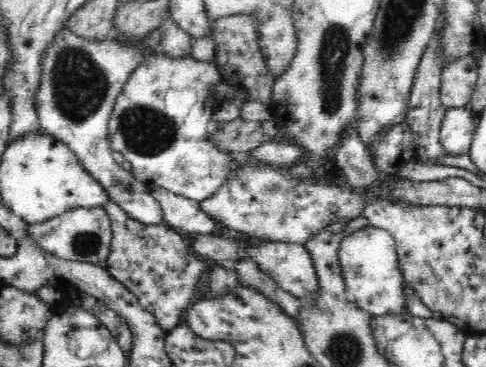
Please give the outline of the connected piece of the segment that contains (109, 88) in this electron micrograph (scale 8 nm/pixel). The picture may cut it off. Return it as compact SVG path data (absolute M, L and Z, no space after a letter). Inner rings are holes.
M64 26L54 36L54 40L50 42L50 46L46 48L46 52L42 56L42 76L40 76L38 94L36 94L36 100L34 100L41 131L64 142L68 149L78 156L80 163L82 163L82 169L90 174L90 177L94 177L94 181L100 183L102 189L108 193L109 200L120 206L128 217L150 227L165 223L162 207L150 194L148 185L136 181L131 170L124 170L120 164L116 163L112 156L110 139L108 139L108 126L118 94L122 92L123 86L128 82L134 69L142 61L145 61L146 55L152 53L152 50L148 49L144 55L138 49L138 46L126 43L125 40L118 42L113 35L106 40L100 40L100 42L88 40L76 36L69 28Z

